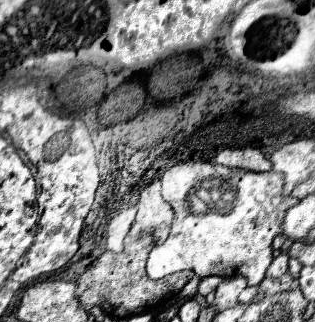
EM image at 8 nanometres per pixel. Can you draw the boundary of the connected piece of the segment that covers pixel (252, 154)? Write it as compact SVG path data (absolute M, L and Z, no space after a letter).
M226 147L222 149L214 161L218 165L224 167L232 167L232 169L246 169L246 171L270 171L270 161L264 157L264 153L260 149L254 147L244 147L244 149L234 149L234 147Z

